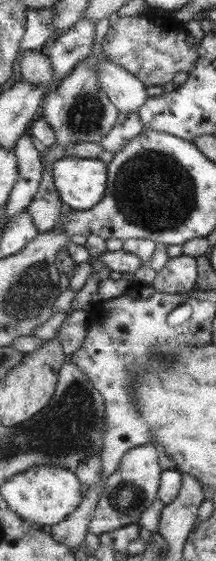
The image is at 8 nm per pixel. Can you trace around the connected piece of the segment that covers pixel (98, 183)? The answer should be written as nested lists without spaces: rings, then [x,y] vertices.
[[[65,157],[53,165],[61,199],[78,212],[93,209],[108,188],[108,163],[97,158]]]

